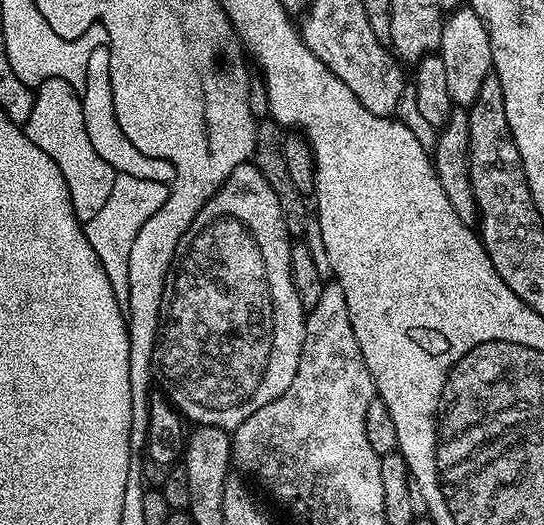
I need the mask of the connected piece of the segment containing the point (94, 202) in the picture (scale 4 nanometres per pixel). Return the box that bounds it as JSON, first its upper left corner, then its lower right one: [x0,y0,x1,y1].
[42,82,120,230]

